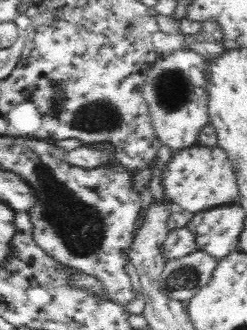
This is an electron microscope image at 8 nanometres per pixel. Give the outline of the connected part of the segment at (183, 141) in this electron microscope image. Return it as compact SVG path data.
M192 49L159 55L143 84L143 97L151 116L152 126L161 144L172 151L197 144L198 132L209 124L205 58Z

